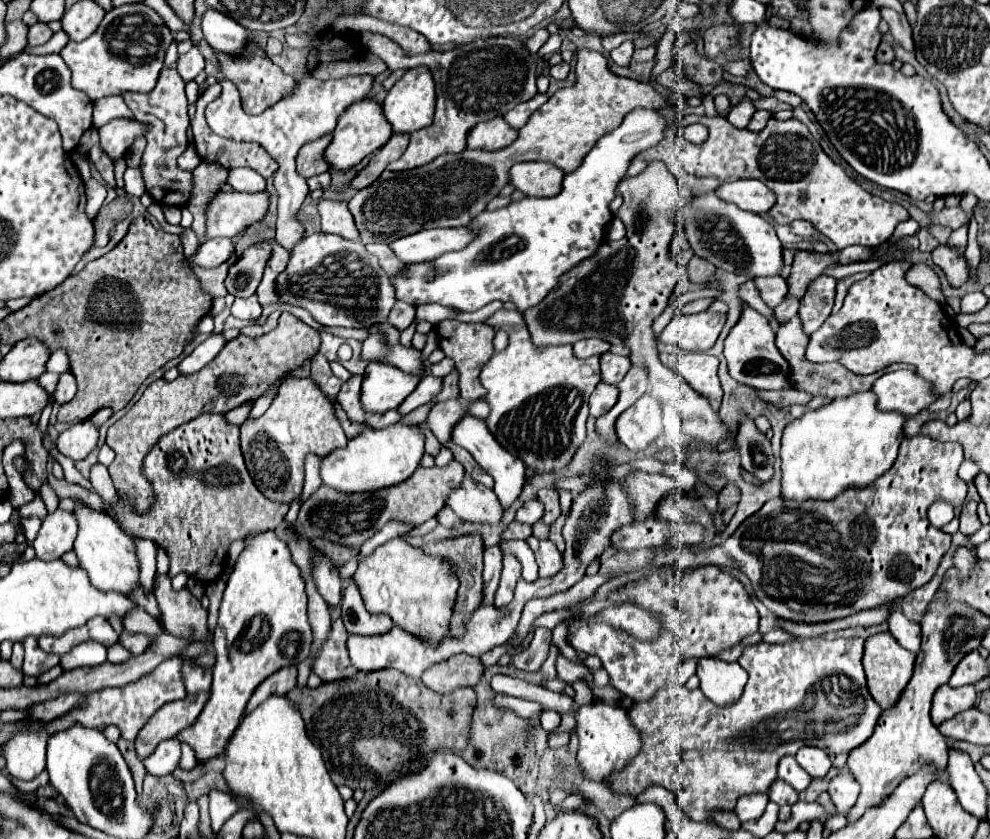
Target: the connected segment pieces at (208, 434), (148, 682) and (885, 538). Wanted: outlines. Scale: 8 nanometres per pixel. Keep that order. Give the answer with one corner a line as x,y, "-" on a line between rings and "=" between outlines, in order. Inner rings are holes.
201,415
177,429
173,429
169,435
161,437
159,443
153,447
153,451
145,457
143,473
151,479
157,503
151,507
147,515
135,515
133,507
127,503
127,499
119,497
119,503
113,505
113,509
119,515
119,523
123,529
143,537
151,539
157,545
165,549
165,553
171,559
171,571
169,575
175,577
179,573
187,573
189,577
195,577
203,585
209,585
219,579
223,571
223,563
227,559
229,545
237,539
247,539
249,535
257,535
261,531
273,531
283,523
283,517
289,509
285,503
273,503
269,501
255,485
253,479
245,467
241,447
239,447
239,427
229,425
223,415
=
169,659
161,665
157,665
151,673
143,675
139,681
133,681
125,687
109,687
109,689
101,689
95,693
87,695
87,701
83,707
71,711
69,715
49,721
49,723
41,723
41,721
33,721
29,729
37,729
37,731
47,731
47,733
57,733
63,729
73,727
73,723
81,723
83,727
107,727
107,725
115,725
121,729
121,737
127,741
135,741
137,733
143,729
143,725
149,721
149,717
165,703
169,701
177,701
183,699
187,693
183,679
181,679
181,659
=
925,435
905,439
895,465
871,485
863,489
845,489
831,501
767,501
755,515
745,519
725,543
705,551
699,549
697,553
691,549
681,551
673,569
681,573
685,569
705,565
737,567
749,577
757,599
769,611
781,619
799,623
833,621
863,609
891,605
929,583
941,563
941,557
951,547
951,535
929,525
927,509
933,501
949,501
953,505
963,503
967,485
957,475
961,461
963,451
959,443
943,443
-
867,519
873,529
867,529

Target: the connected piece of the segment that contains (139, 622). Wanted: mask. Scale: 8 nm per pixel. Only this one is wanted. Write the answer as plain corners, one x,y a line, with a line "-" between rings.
135,605
133,611
129,611
129,615
123,615
123,631
125,633
131,633
131,635
145,633
145,635
157,637
163,631
163,627
145,609
141,609
139,605

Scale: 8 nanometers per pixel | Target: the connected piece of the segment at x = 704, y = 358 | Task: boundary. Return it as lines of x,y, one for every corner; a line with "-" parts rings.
681,353
679,355
679,373
683,379
701,395
707,397
711,407
719,411
723,389
717,377
719,359
707,353

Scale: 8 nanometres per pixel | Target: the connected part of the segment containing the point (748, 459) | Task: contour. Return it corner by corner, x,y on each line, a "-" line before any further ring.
745,419
737,427
737,447
741,451
741,467
757,477
761,483
773,479
773,451
769,439
757,431
751,419

